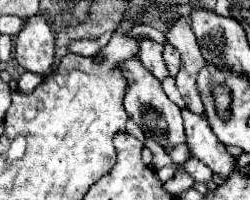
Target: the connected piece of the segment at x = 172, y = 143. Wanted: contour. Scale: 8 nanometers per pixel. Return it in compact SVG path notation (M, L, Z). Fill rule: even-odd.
M139 58L127 60L123 64L123 72L125 72L127 84L129 84L123 104L125 104L127 114L133 118L133 122L139 124L139 128L145 132L145 138L151 138L155 142L161 140L161 144L167 152L173 150L177 144L187 144L183 120L181 120L181 110L167 98L167 94L161 88L161 82L153 74L149 74L149 70L143 68Z

